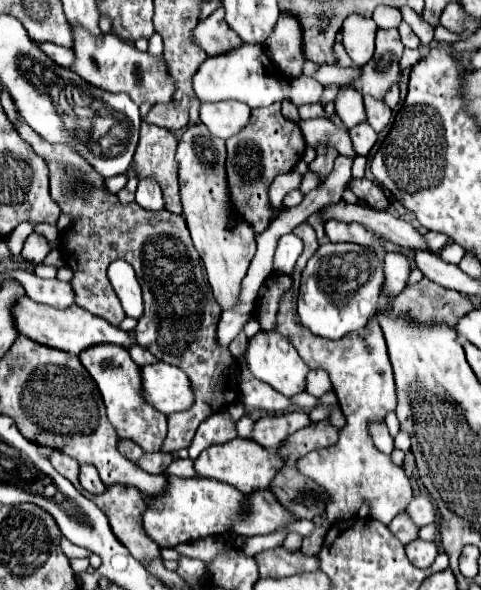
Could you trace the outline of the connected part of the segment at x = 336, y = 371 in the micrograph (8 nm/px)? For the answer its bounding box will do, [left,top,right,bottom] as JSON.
[274,288,412,524]

